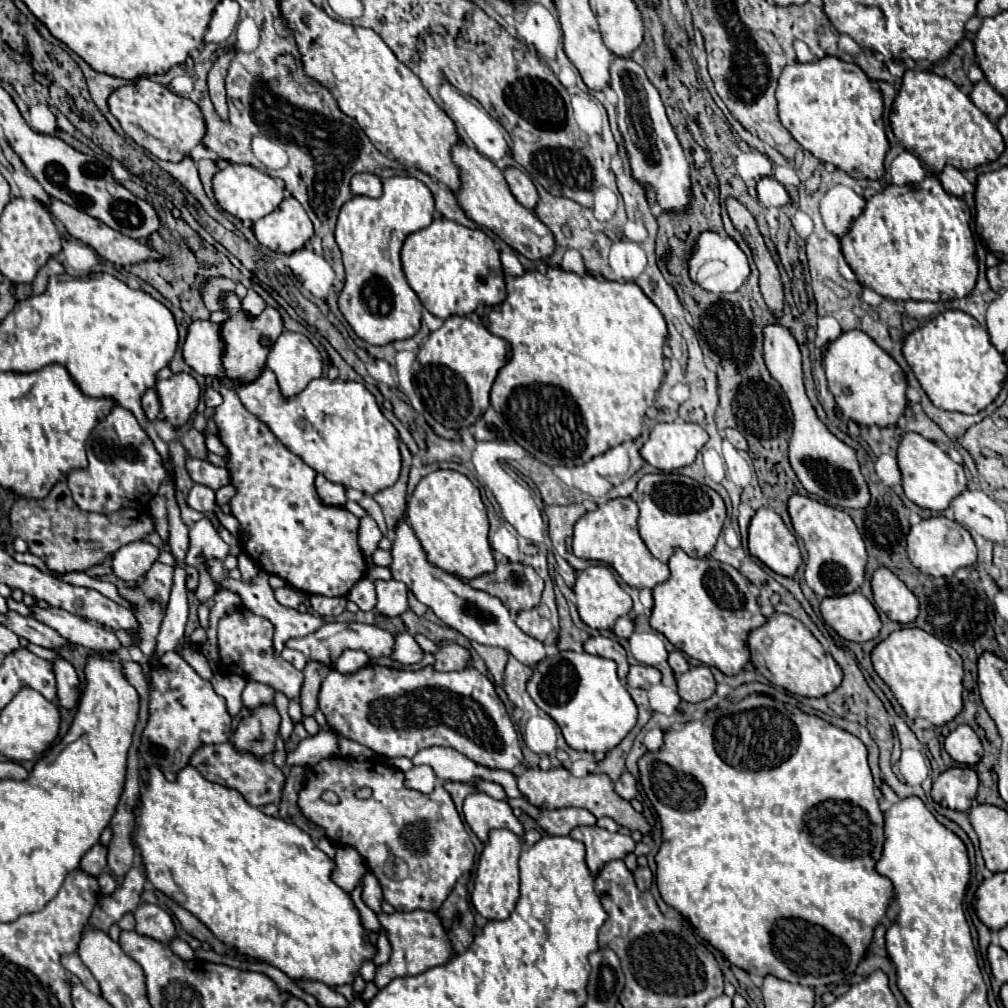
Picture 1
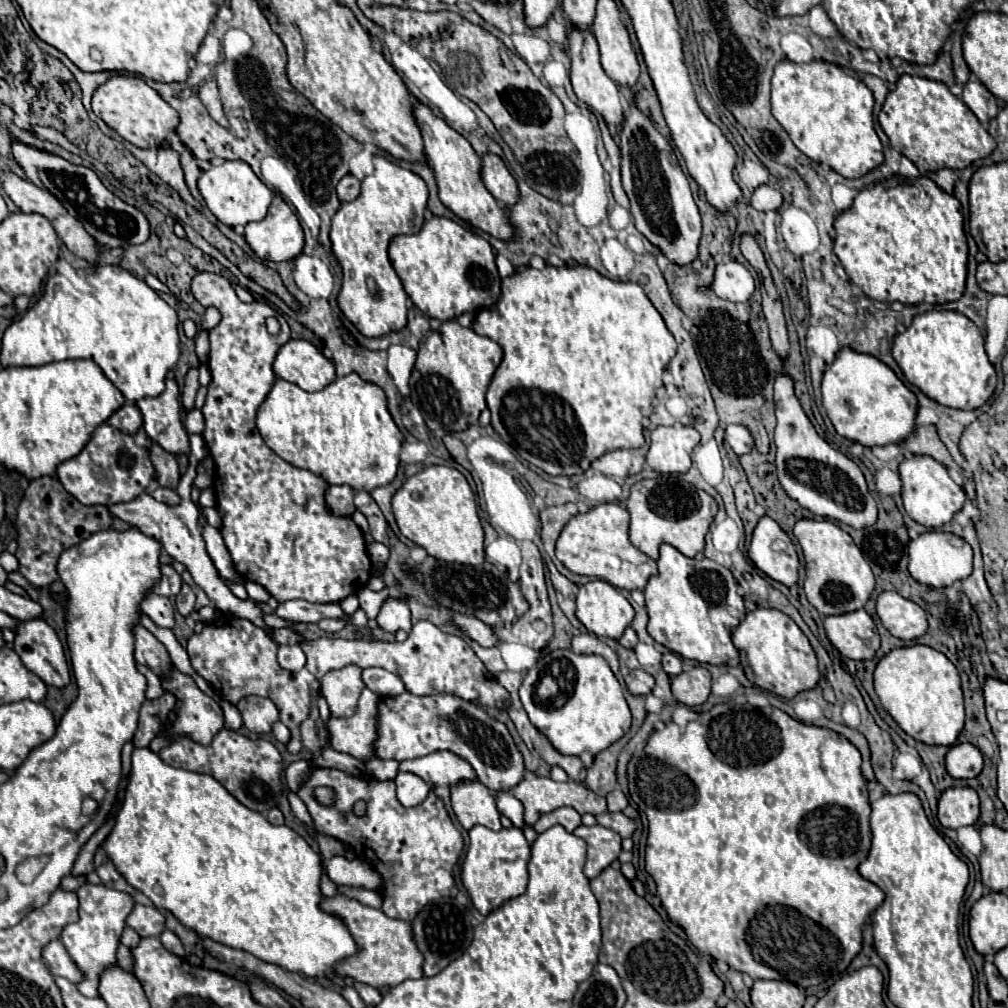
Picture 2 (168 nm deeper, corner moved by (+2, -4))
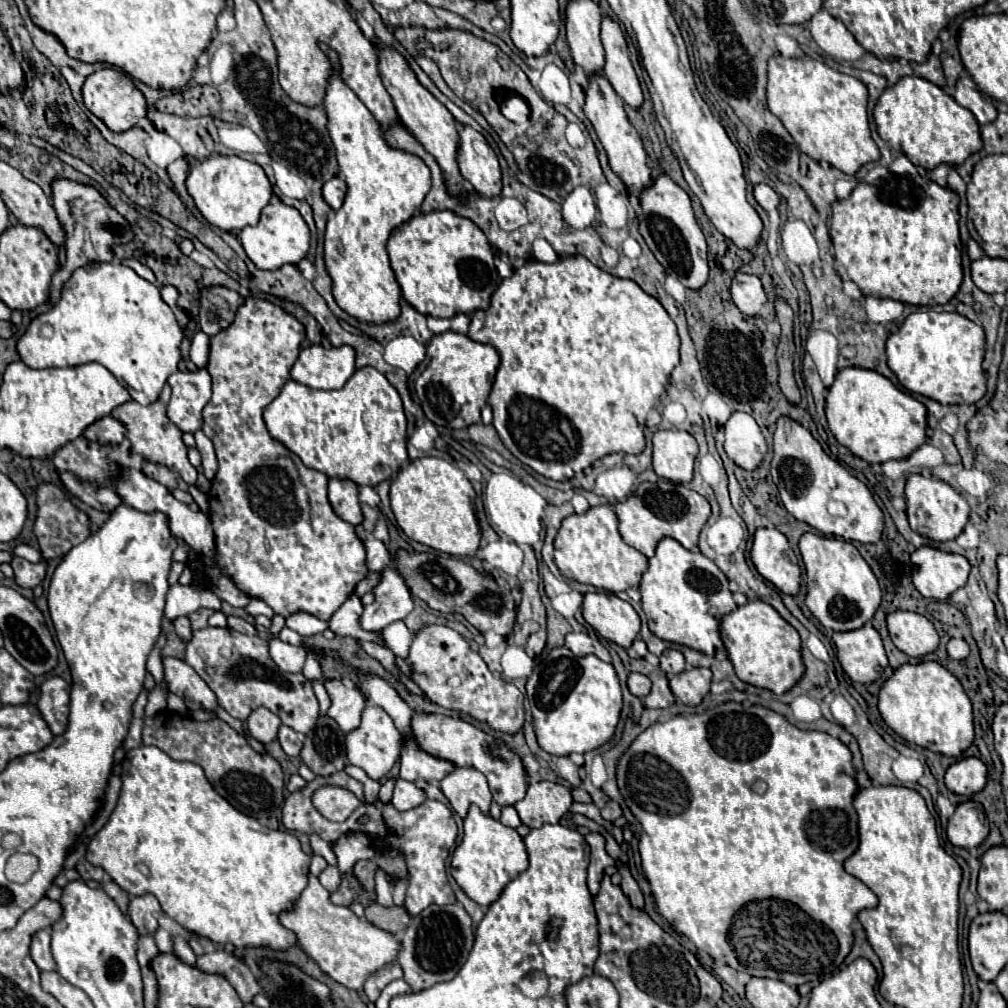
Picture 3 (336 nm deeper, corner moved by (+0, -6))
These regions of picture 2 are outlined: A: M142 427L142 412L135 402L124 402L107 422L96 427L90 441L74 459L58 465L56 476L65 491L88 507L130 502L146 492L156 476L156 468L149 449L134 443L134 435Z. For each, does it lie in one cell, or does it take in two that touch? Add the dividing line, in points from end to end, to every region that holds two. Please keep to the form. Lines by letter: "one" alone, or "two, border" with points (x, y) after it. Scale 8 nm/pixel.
A: two, border (106, 422), (117, 428), (122, 428), (133, 436)

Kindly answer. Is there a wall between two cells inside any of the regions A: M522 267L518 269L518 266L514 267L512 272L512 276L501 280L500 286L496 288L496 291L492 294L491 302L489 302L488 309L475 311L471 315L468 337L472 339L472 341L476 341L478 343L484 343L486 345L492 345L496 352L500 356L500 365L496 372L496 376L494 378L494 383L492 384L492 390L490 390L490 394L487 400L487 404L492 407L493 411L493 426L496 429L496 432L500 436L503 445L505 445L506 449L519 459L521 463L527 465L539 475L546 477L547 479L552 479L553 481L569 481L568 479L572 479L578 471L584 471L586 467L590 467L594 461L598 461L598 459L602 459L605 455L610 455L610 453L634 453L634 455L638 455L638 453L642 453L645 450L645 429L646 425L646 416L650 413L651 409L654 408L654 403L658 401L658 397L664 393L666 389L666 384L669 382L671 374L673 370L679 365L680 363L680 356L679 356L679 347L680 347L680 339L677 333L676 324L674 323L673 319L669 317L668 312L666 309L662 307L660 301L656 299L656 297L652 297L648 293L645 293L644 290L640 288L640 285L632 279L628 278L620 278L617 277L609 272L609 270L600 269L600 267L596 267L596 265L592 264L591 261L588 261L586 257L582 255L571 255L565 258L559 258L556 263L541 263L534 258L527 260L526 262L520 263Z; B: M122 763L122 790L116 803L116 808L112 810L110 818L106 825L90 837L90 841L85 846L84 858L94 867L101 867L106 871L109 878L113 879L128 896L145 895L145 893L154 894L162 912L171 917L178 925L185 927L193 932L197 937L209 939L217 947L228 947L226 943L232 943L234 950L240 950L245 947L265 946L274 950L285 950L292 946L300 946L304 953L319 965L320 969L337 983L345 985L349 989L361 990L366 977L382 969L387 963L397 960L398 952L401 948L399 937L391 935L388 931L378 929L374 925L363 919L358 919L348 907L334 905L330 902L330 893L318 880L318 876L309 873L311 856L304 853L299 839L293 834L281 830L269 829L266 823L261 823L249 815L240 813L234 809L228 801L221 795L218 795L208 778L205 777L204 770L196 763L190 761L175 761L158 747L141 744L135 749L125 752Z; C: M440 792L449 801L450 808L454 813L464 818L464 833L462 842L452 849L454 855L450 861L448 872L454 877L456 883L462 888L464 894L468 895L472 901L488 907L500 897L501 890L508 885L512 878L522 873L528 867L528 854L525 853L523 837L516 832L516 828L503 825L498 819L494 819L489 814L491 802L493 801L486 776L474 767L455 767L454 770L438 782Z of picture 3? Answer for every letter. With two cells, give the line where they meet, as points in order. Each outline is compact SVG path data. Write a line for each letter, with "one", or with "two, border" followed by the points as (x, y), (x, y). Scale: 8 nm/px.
A: one
B: two, border (308, 872), (299, 895), (277, 915), (295, 937), (297, 945)
C: two, border (488, 814), (473, 803), (468, 807), (465, 818)

